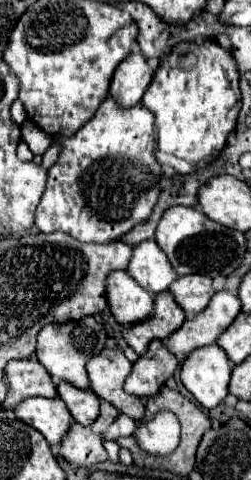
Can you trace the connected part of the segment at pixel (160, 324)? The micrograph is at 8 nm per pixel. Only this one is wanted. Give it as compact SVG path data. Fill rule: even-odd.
M163 291L155 295L153 315L141 323L127 327L123 331L123 337L137 355L143 355L153 339L167 339L175 329L181 327L183 321L185 321L183 309L175 303L169 291Z

